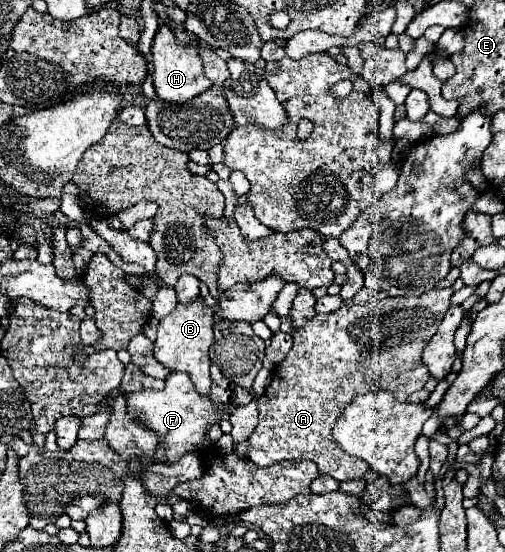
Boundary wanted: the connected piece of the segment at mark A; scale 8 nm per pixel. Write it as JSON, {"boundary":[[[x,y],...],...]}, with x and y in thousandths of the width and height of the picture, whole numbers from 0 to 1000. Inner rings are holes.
{"boundary":[[[861,520],[857,527],[842,527],[842,534],[834,538],[735,538],[719,553],[679,553],[655,567],[628,567],[596,596],[578,594],[572,572],[554,574],[554,598],[576,603],[580,629],[549,661],[537,687],[541,694],[533,694],[533,701],[509,726],[513,766],[493,792],[493,832],[509,846],[533,846],[564,832],[612,832],[632,846],[632,857],[644,857],[667,871],[723,868],[731,842],[687,824],[667,810],[667,803],[659,803],[659,766],[667,763],[675,737],[683,737],[691,726],[699,726],[699,719],[715,712],[758,705],[798,730],[814,712],[838,705],[842,690],[850,687],[850,672],[834,654],[834,639],[850,614],[865,603],[865,592],[893,553],[893,534],[897,520]]]}

